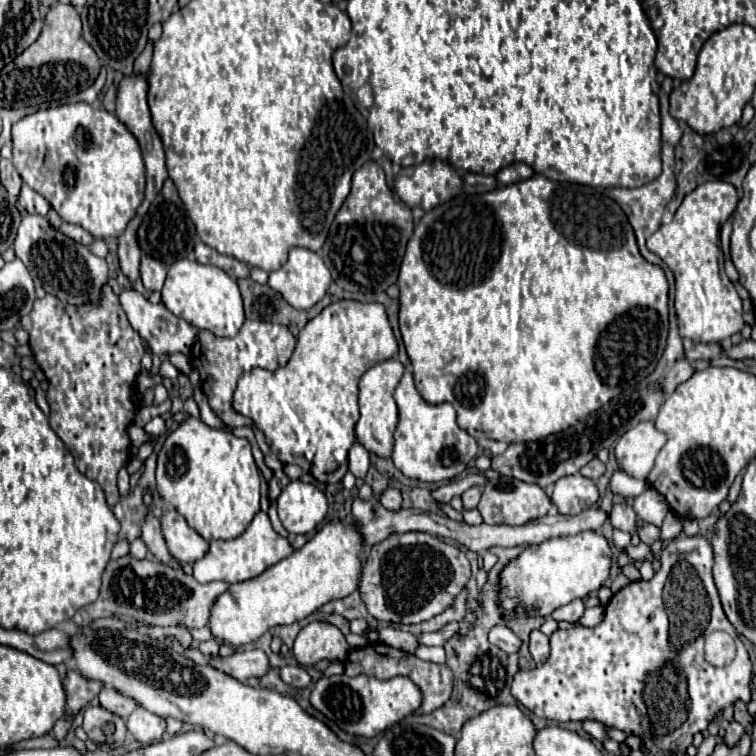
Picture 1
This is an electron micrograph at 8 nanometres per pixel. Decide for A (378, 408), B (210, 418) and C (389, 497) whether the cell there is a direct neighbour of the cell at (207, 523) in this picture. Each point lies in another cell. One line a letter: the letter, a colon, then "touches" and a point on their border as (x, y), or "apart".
A: apart
B: touches (211, 426)
C: apart

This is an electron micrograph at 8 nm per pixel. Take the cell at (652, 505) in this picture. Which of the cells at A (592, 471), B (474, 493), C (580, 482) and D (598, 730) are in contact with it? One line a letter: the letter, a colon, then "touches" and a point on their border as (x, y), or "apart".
A: apart
B: apart
C: apart
D: apart

